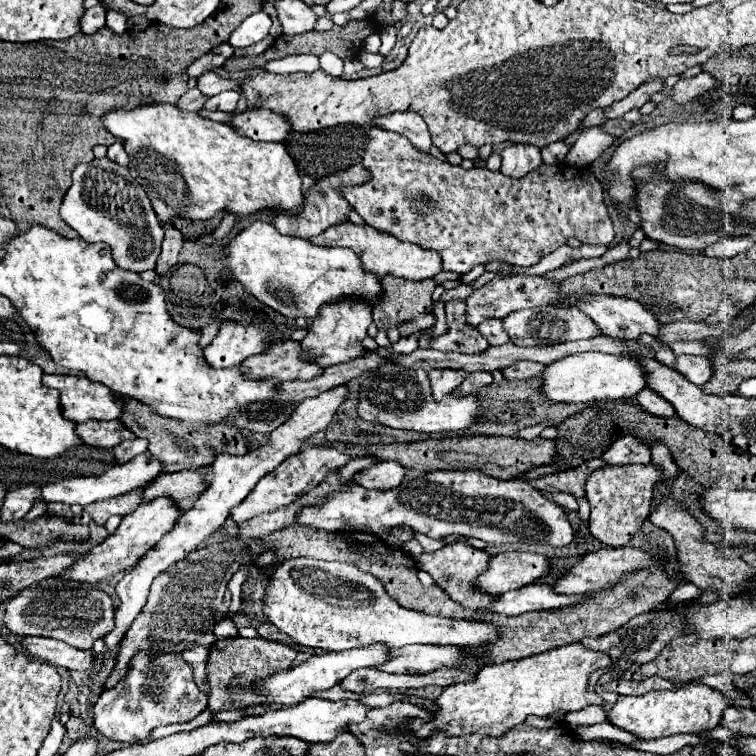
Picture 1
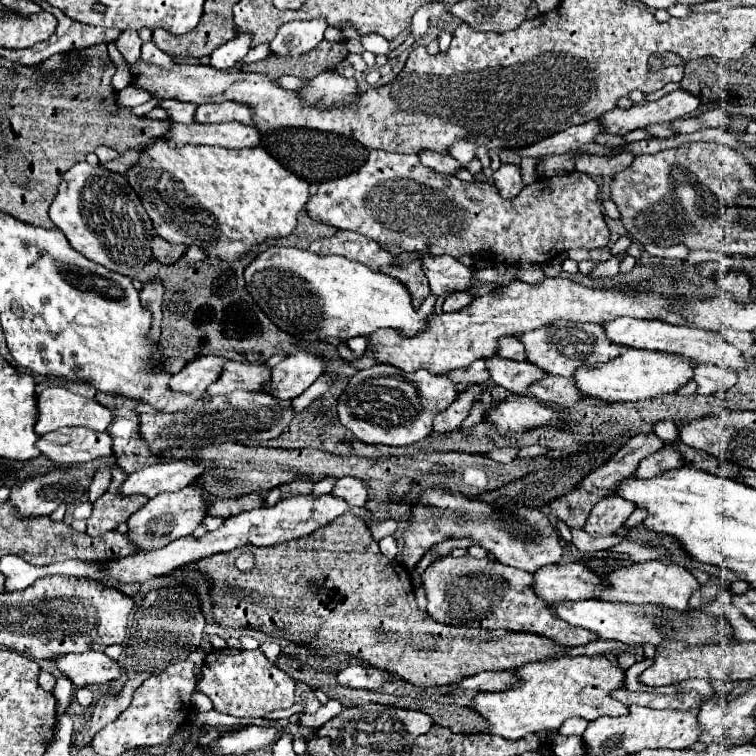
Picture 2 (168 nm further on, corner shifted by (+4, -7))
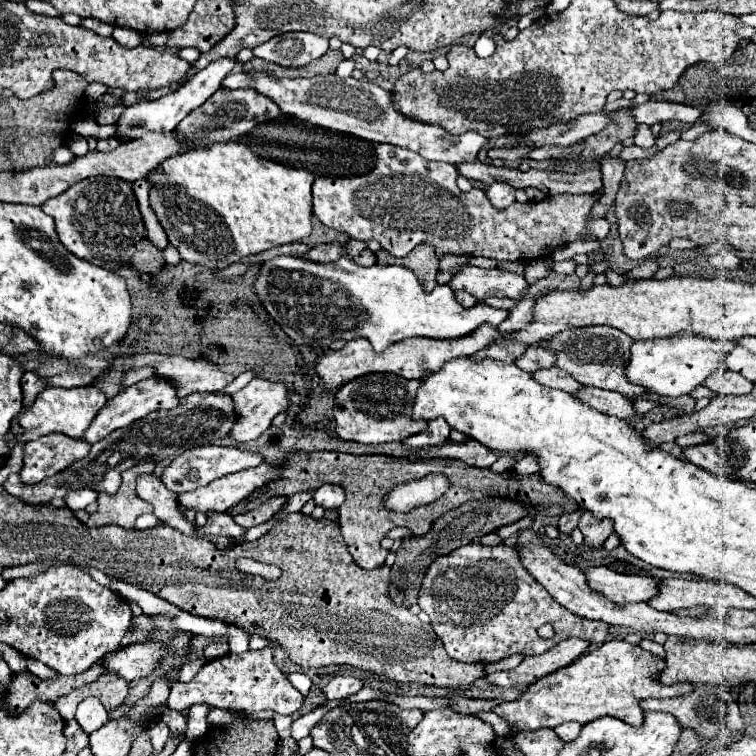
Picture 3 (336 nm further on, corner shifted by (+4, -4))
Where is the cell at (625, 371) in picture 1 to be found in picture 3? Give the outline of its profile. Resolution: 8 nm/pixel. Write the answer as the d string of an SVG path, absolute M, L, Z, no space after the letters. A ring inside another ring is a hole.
M699 336L639 340L631 346L631 362L627 366L627 376L633 384L645 386L659 396L691 394L691 390L701 386L711 372L725 370L725 358L735 346L735 340L705 340Z

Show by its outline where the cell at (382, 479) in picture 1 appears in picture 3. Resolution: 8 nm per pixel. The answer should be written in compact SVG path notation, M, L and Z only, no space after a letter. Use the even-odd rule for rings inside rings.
M323 484L321 488L315 490L313 500L315 500L317 506L321 506L321 508L325 508L325 510L331 510L331 508L339 508L339 506L343 504L345 492L343 492L343 488L339 488L339 486Z

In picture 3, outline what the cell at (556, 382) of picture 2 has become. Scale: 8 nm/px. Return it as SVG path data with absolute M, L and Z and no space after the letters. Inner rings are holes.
M581 386L583 392L575 394L579 400L593 404L597 410L623 418L623 420L641 420L643 414L637 414L633 408L633 402L627 400L625 396L621 396L619 392L609 392L609 390L599 390L599 388L591 388L591 386Z

